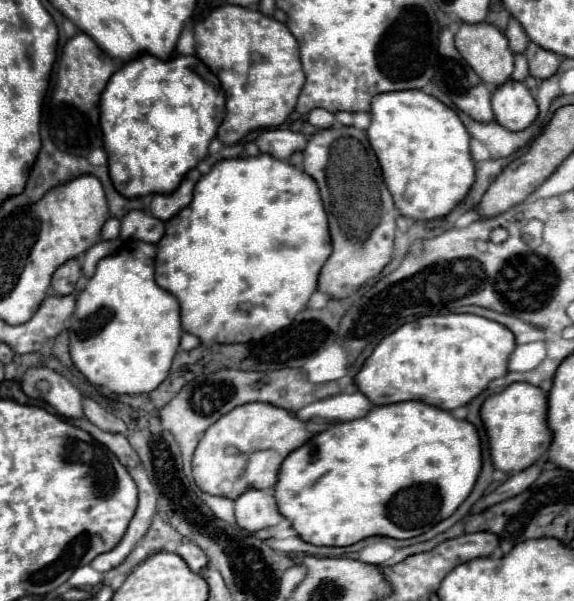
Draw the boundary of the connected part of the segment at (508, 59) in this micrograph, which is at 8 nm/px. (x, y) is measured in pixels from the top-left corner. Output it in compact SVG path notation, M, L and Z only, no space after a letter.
M463 23L455 35L455 45L471 69L491 89L501 87L513 73L513 53L507 37L489 23Z

